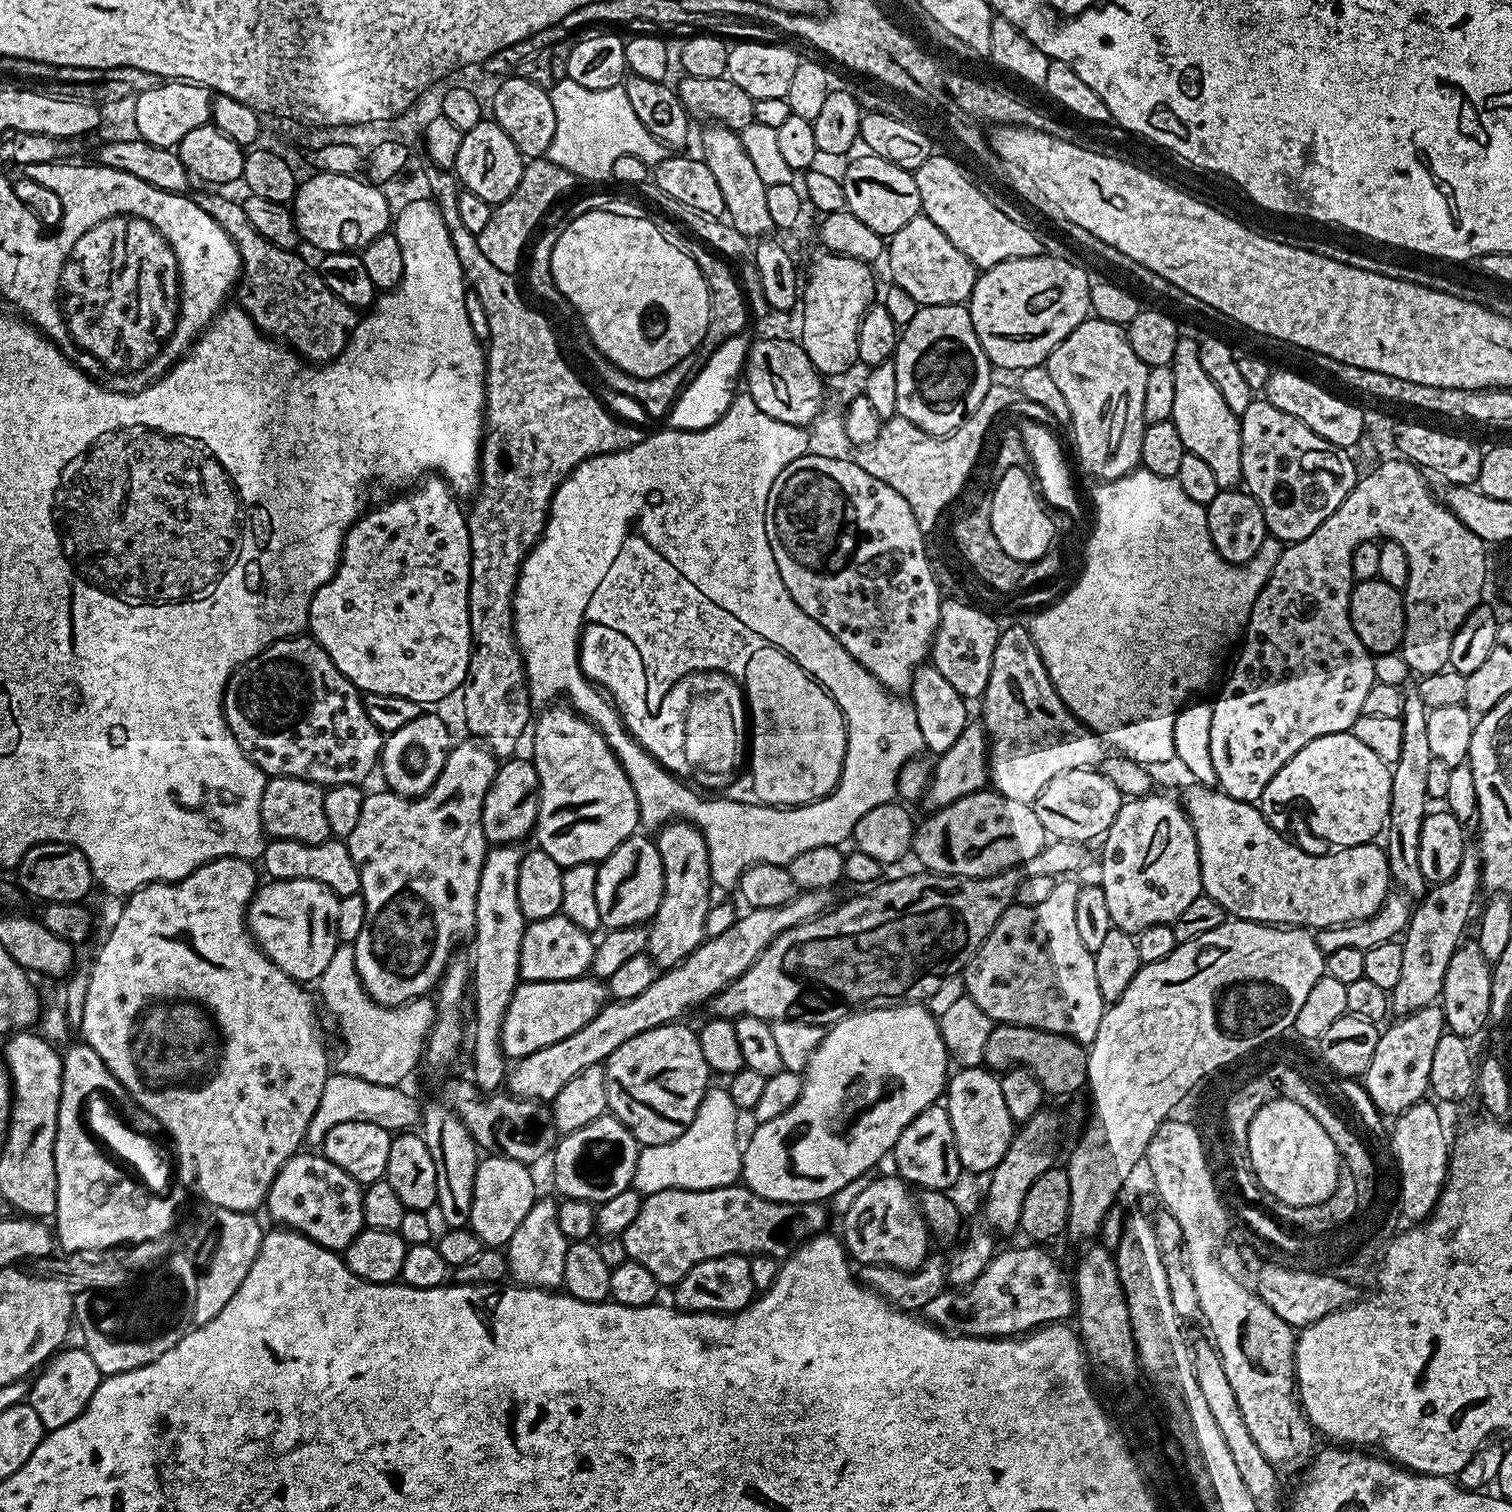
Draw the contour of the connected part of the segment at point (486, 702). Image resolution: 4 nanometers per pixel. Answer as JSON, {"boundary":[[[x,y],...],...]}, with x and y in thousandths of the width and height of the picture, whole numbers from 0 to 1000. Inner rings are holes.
{"boundary":[[[288,110],[283,110],[284,112],[280,113],[280,118],[282,120],[282,125],[285,128],[285,130],[287,132],[287,134],[290,138],[290,140],[292,142],[293,148],[295,149],[295,152],[298,155],[298,157],[299,158],[299,162],[300,163],[300,165],[303,168],[303,173],[304,174],[304,177],[307,180],[307,185],[311,188],[312,192],[314,193],[315,196],[319,200],[319,205],[321,205],[321,213],[324,213],[324,221],[323,222],[323,224],[321,226],[321,251],[320,253],[320,269],[321,271],[321,285],[319,289],[319,296],[317,298],[317,300],[316,302],[316,310],[317,310],[317,317],[320,321],[317,323],[317,326],[315,328],[315,331],[312,333],[312,339],[309,339],[308,343],[310,345],[310,355],[311,356],[311,364],[312,364],[312,374],[311,374],[311,380],[312,382],[311,382],[311,388],[310,388],[310,405],[311,406],[311,419],[312,420],[312,435],[311,435],[311,440],[310,441],[310,445],[308,446],[308,448],[307,449],[306,453],[306,458],[307,458],[307,479],[310,481],[309,486],[310,487],[314,488],[317,491],[319,492],[321,495],[323,495],[323,497],[325,498],[326,500],[329,501],[339,501],[342,499],[341,494],[344,492],[344,489],[347,487],[347,481],[349,479],[349,468],[351,469],[351,461],[349,458],[349,457],[349,450],[347,446],[347,435],[344,433],[344,429],[341,427],[341,417],[339,415],[339,392],[341,390],[341,384],[344,382],[344,375],[347,374],[347,370],[349,369],[349,365],[354,360],[354,358],[356,357],[357,354],[360,353],[360,347],[362,345],[362,339],[365,335],[365,329],[368,327],[368,323],[372,321],[373,318],[378,315],[380,310],[382,309],[383,307],[386,307],[386,305],[390,304],[391,302],[397,302],[398,300],[401,300],[401,299],[411,299],[412,296],[416,296],[417,295],[419,295],[423,291],[425,290],[425,286],[423,286],[422,284],[420,283],[418,280],[409,280],[409,278],[407,278],[406,276],[404,275],[403,273],[399,271],[399,267],[396,265],[396,263],[394,262],[393,260],[391,259],[390,257],[388,257],[388,255],[384,252],[384,249],[380,246],[380,244],[378,243],[377,241],[373,239],[373,235],[370,233],[370,228],[368,226],[368,220],[366,218],[362,215],[362,212],[359,209],[357,206],[354,206],[353,204],[349,204],[349,201],[347,199],[347,196],[344,194],[344,190],[341,188],[341,183],[337,181],[335,180],[333,180],[332,179],[329,179],[329,176],[327,176],[327,173],[324,173],[324,171],[321,171],[321,168],[319,168],[319,165],[316,163],[316,160],[315,159],[315,154],[312,153],[311,152],[308,152],[308,149],[306,149],[306,144],[303,142],[303,130],[304,128],[304,120],[302,118],[301,116],[296,113],[296,112],[290,112]]]}

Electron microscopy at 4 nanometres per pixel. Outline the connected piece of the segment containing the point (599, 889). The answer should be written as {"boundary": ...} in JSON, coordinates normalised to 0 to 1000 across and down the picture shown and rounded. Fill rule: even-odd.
{"boundary":[[[419,552],[411,557],[394,575],[393,591],[396,593],[396,607],[400,614],[426,612],[433,606],[439,593],[439,573],[433,555]]]}

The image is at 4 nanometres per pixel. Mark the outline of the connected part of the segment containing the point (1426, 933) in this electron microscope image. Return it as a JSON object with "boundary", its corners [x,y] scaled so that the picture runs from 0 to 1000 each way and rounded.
{"boundary":[[[970,565],[967,567],[967,573],[964,573],[964,578],[962,578],[962,581],[956,585],[949,585],[937,597],[940,597],[937,601],[936,599],[927,619],[927,647],[925,647],[925,652],[922,652],[919,657],[919,667],[921,670],[924,669],[924,673],[933,672],[953,661],[956,642],[967,623],[966,618],[974,603],[976,589],[979,589],[979,587],[979,569],[976,565]]]}

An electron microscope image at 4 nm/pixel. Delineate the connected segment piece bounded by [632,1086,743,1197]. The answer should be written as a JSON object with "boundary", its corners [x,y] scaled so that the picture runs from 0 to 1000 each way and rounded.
{"boundary":[[[479,719],[470,720],[464,724],[463,731],[457,743],[453,744],[452,749],[446,755],[424,760],[418,784],[425,792],[444,786],[480,786],[489,781],[491,765],[487,750],[489,733],[485,731]]]}

